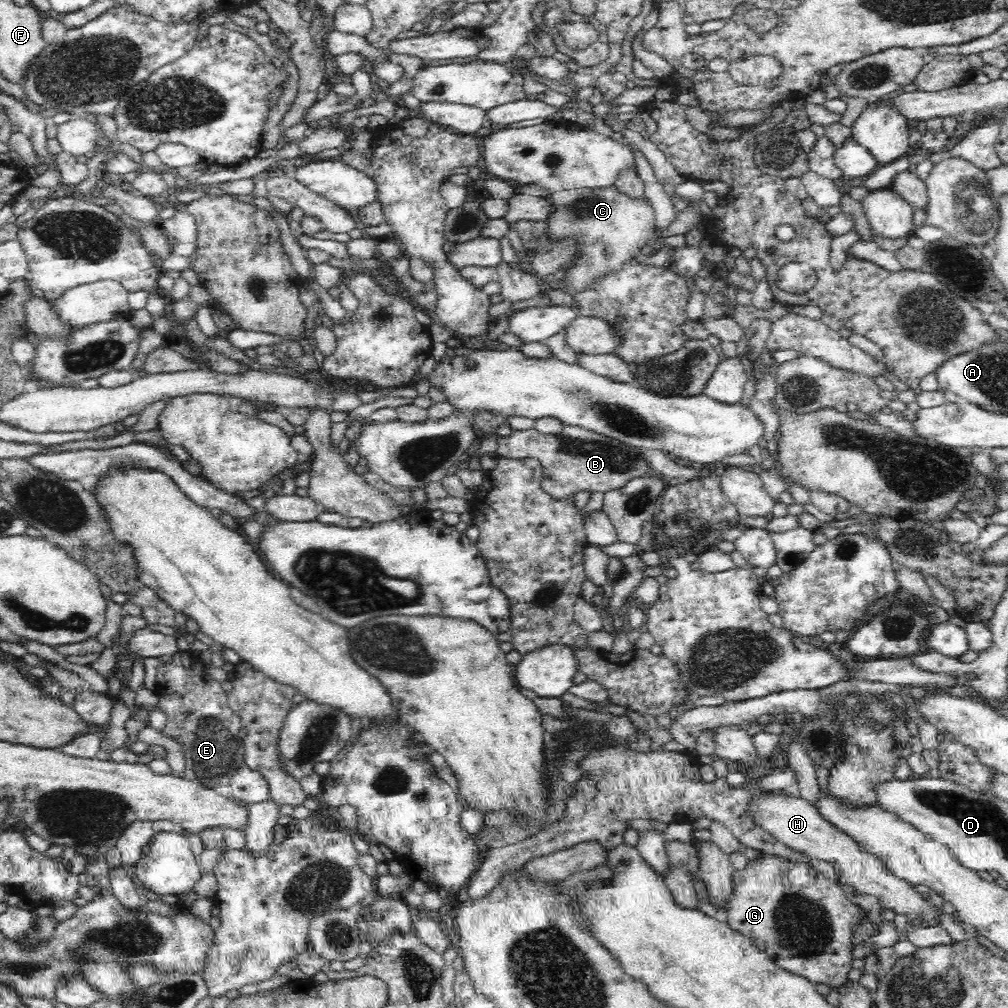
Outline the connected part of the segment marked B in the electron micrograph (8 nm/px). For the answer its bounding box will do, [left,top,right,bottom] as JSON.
[496,425,662,499]

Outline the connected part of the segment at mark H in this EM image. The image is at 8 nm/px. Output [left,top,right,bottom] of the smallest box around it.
[750,792,941,927]

